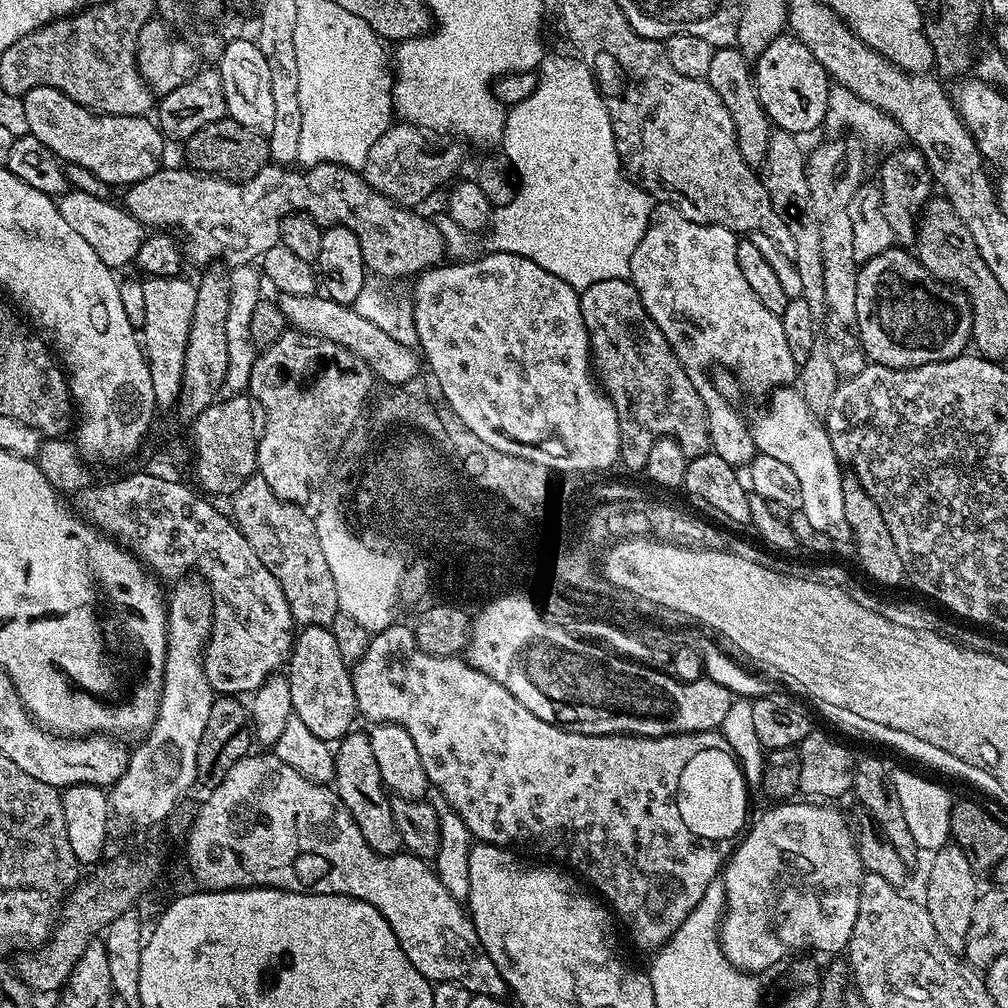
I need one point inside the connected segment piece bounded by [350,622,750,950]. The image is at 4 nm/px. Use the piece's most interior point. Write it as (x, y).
(651, 822)

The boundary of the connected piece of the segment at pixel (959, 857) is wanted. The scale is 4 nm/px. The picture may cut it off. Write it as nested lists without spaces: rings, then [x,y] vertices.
[[[949,842],[937,852],[931,853],[932,865],[928,868],[928,885],[924,888],[922,903],[934,922],[934,931],[946,950],[960,954],[966,946],[966,934],[970,930],[970,918],[974,914],[978,887],[977,873],[972,871],[972,861],[956,843]]]

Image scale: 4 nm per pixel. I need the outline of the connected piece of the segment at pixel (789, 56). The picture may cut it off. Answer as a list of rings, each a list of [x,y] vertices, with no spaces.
[[[791,34],[774,38],[774,42],[770,42],[770,46],[766,46],[766,50],[762,50],[762,54],[754,61],[754,79],[758,102],[779,131],[801,134],[823,125],[828,109],[830,77],[822,62],[810,54],[801,40]]]

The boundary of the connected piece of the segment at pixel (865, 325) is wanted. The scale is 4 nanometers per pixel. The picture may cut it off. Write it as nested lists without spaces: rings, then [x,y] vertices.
[[[893,246],[859,265],[854,328],[871,363],[917,368],[953,360],[969,347],[972,311],[964,292],[951,284],[941,284],[911,251]]]

